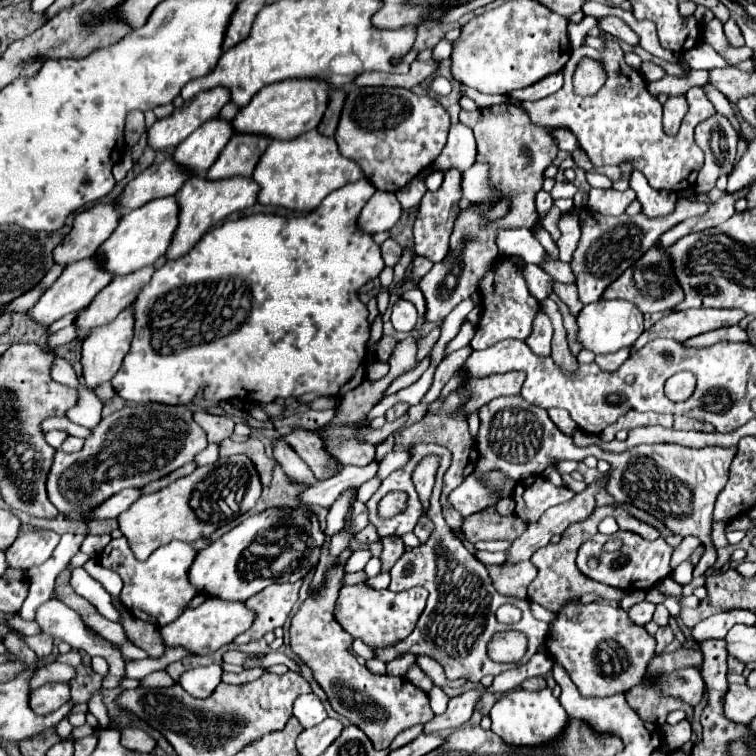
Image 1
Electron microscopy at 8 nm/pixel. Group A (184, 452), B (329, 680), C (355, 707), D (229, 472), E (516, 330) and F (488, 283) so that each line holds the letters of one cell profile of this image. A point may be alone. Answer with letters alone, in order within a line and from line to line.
A
B C
D
E F

